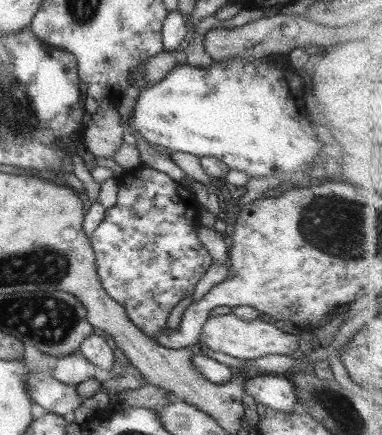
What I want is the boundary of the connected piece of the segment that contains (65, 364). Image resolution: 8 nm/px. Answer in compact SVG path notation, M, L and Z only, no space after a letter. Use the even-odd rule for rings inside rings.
M74 351L56 358L54 365L49 369L49 373L60 383L75 386L81 381L93 378L96 368L82 355L82 352Z

